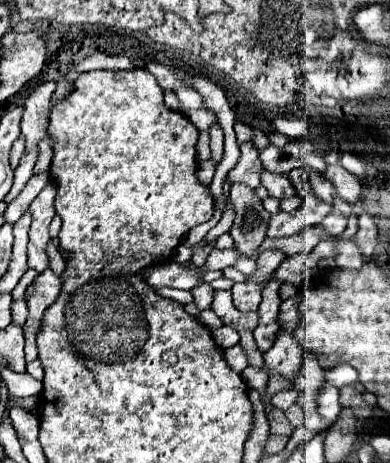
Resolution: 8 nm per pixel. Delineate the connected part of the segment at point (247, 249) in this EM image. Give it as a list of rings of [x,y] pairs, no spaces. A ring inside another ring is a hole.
[[[232,184],[230,204],[236,212],[236,220],[230,228],[230,236],[234,238],[236,250],[244,256],[254,256],[254,252],[266,238],[270,214],[262,208],[258,196],[246,184]]]

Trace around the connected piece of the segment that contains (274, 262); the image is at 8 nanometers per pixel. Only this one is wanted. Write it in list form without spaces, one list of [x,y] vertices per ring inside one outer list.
[[[264,252],[264,254],[260,254],[258,260],[256,260],[258,272],[254,274],[254,278],[268,278],[268,276],[272,276],[282,260],[284,260],[282,252]]]

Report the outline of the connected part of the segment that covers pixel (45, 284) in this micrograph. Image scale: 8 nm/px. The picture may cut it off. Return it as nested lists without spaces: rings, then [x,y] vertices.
[[[44,270],[34,280],[34,294],[28,298],[28,320],[24,324],[24,336],[26,336],[26,362],[32,362],[38,358],[38,344],[36,336],[42,328],[42,316],[44,310],[56,302],[56,298],[62,292],[62,278],[54,274],[52,270]]]

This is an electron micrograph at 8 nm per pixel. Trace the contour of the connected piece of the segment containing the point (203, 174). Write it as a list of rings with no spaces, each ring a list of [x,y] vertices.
[[[202,162],[200,168],[198,168],[198,180],[204,184],[204,186],[210,186],[212,178],[214,178],[214,172],[216,172],[216,166],[214,162]]]

